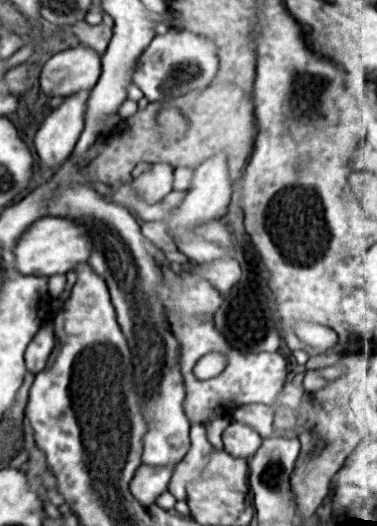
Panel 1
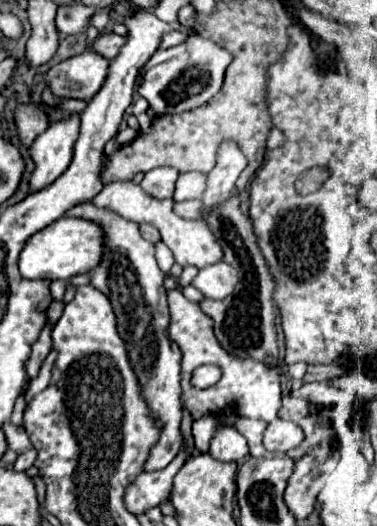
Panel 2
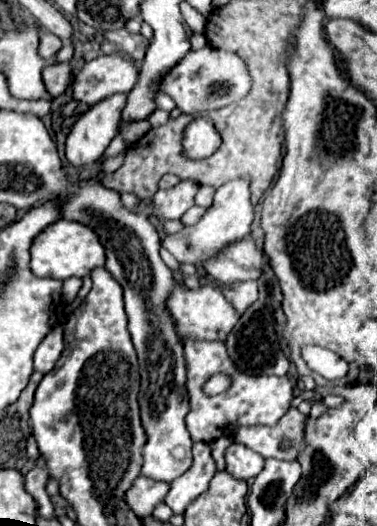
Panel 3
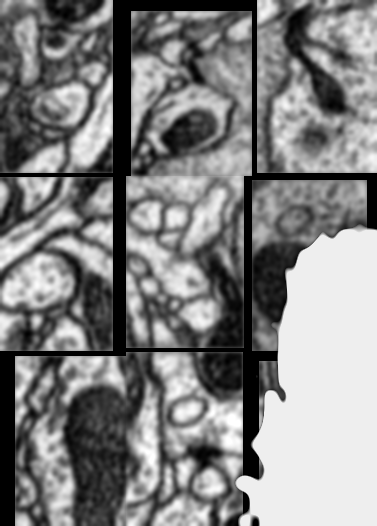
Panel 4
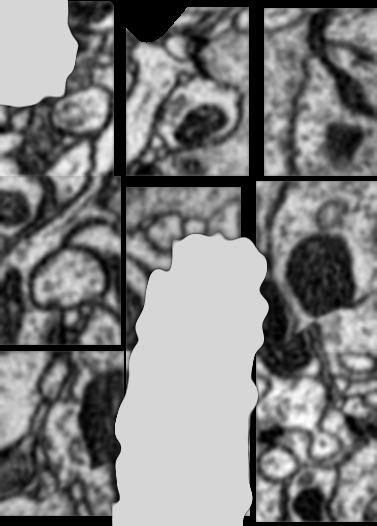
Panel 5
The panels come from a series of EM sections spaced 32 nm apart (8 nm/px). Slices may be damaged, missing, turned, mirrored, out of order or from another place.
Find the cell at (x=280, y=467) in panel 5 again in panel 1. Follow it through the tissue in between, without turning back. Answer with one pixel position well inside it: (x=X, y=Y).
(x=239, y=441)

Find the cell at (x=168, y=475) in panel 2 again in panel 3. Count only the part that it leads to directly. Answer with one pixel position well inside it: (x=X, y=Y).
(x=146, y=495)

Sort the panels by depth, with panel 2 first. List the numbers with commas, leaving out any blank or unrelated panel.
2, 4, 5, 1, 3

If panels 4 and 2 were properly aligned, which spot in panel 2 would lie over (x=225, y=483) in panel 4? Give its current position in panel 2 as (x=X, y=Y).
(x=245, y=447)

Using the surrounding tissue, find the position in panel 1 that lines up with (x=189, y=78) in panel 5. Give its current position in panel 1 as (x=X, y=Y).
(x=168, y=30)

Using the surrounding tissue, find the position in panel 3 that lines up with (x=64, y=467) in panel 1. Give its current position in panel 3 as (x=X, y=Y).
(x=63, y=471)

